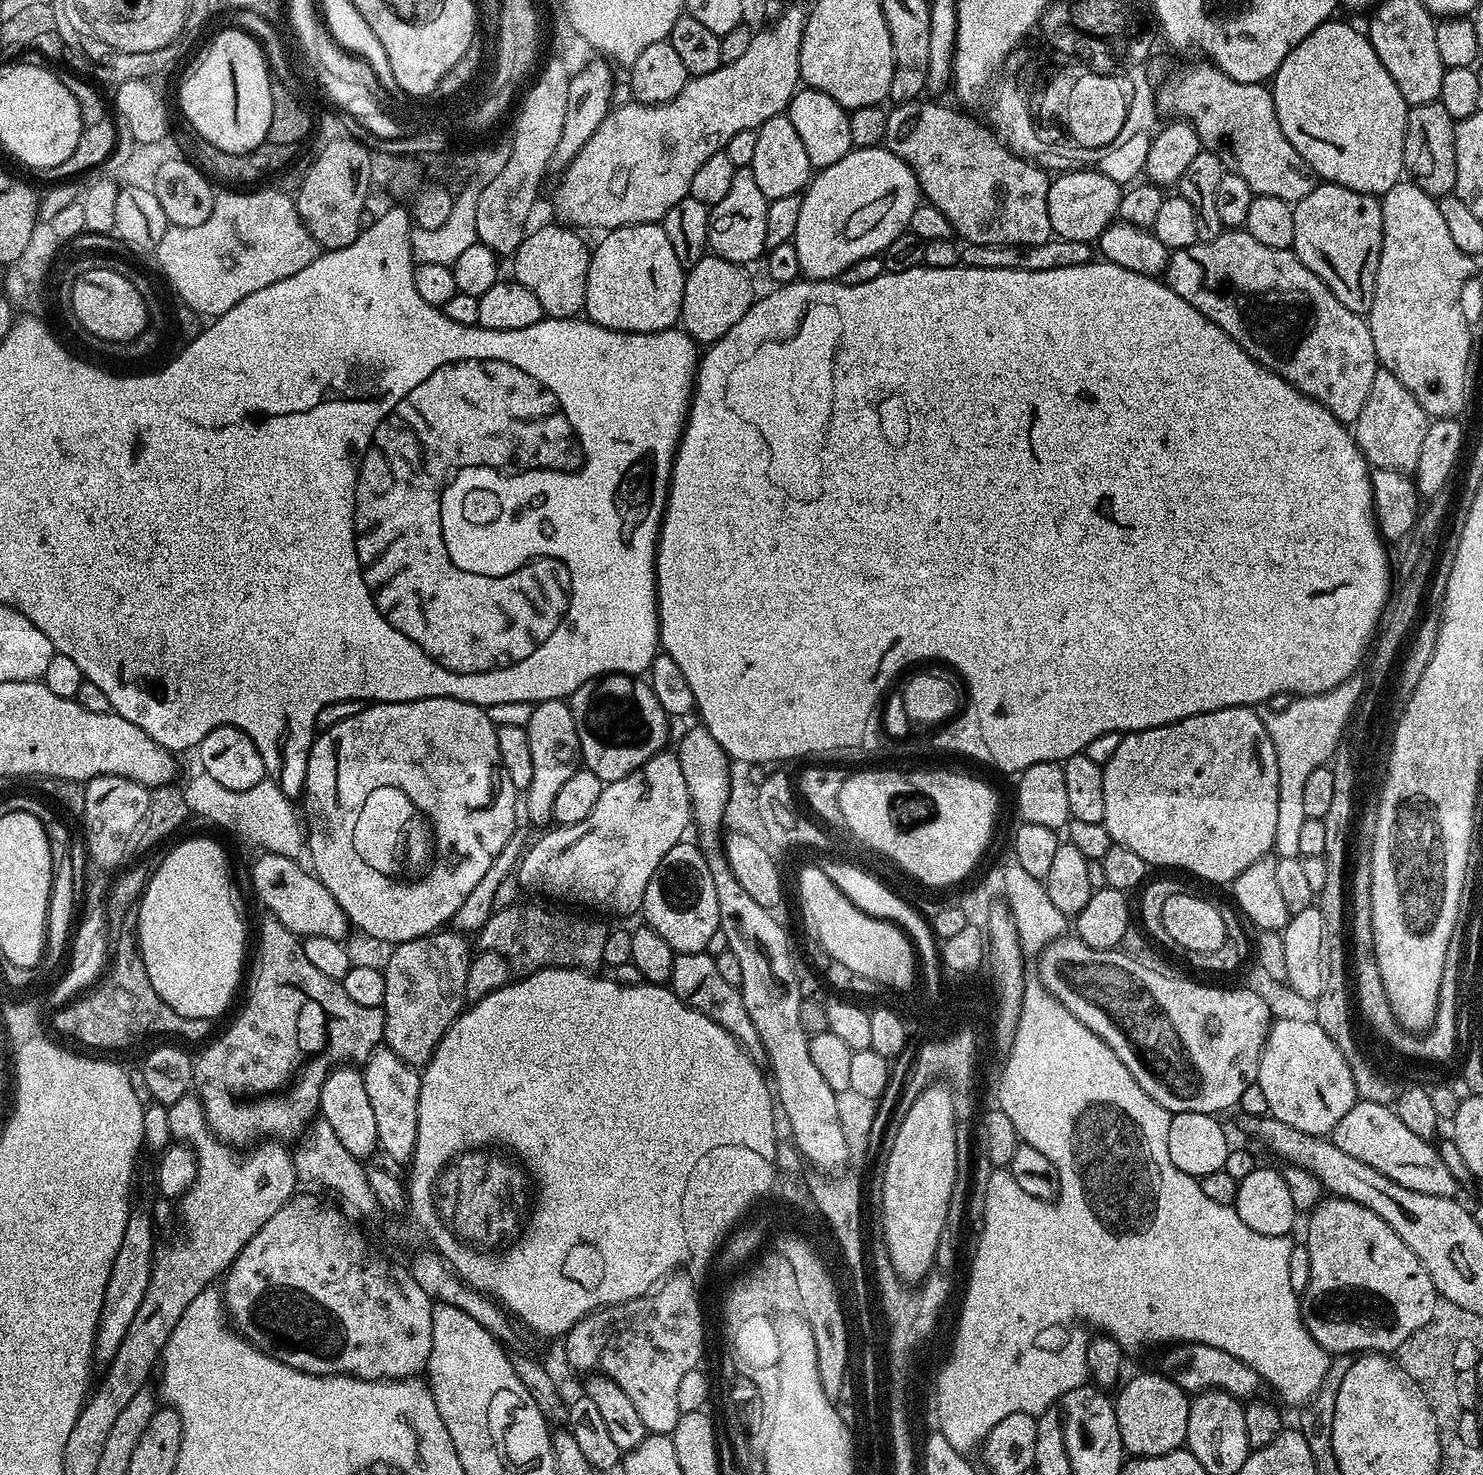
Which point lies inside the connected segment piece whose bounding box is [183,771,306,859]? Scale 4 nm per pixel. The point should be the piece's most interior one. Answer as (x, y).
(264, 816)

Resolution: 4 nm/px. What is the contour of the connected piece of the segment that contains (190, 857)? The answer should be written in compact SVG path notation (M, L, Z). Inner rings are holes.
M197 838L193 844L184 844L176 856L168 856L168 864L160 868L160 876L156 876L152 888L148 888L140 928L144 928L140 953L146 962L146 974L150 974L150 982L154 990L158 990L162 1002L186 1018L215 1021L216 1016L222 1015L236 987L239 984L241 987L246 952L244 956L244 916L232 889L232 872L223 850L214 841Z

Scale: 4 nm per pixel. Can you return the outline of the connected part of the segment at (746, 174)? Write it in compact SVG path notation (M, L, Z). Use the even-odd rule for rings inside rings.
M751 167L737 168L734 182L729 192L722 197L722 202L711 205L708 213L708 246L715 255L726 258L735 264L751 265L751 260L759 261L765 255L766 242L766 210L768 209L766 194L758 187Z

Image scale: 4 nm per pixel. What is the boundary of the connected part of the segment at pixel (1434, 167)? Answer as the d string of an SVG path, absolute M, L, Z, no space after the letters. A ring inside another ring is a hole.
M1439 100L1429 104L1413 104L1409 107L1404 131L1404 170L1407 179L1411 180L1426 194L1434 197L1449 195L1456 186L1456 159L1454 158L1454 134L1457 121L1453 120L1450 110L1442 106Z

